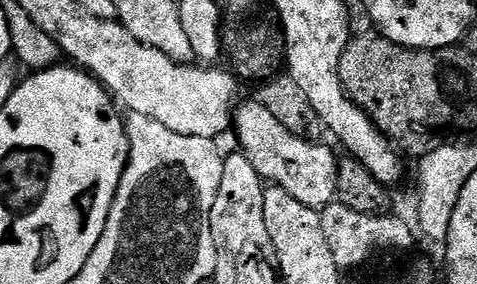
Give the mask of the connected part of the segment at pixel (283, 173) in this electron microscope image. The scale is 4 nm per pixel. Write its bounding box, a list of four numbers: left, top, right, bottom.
[232,99,338,209]

